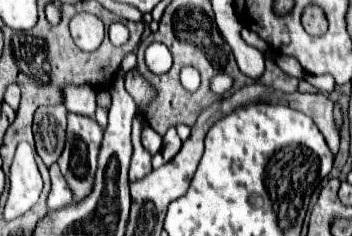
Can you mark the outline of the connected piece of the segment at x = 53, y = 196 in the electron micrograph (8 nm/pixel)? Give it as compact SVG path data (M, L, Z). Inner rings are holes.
M53 163L49 171L51 171L51 191L47 197L47 207L49 211L57 211L59 207L69 205L73 201L73 195L71 195L71 187L67 187L67 181L59 171L59 165Z

